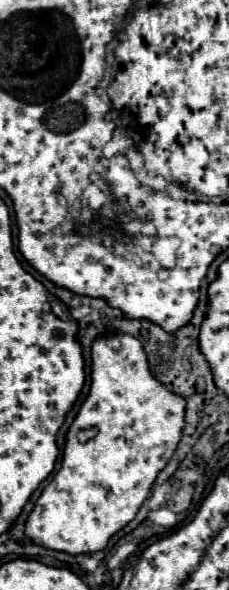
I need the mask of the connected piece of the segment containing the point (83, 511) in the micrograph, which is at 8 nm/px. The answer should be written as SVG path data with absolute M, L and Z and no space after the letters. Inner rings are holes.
M105 335L103 339L97 339L93 343L93 349L91 349L91 355L93 355L93 365L91 365L91 391L87 395L87 399L83 401L73 425L69 427L69 433L67 433L67 445L65 445L65 451L63 451L63 463L61 463L61 469L55 473L55 477L51 479L51 483L43 489L41 497L37 499L27 523L25 523L25 533L27 537L31 537L35 543L39 545L45 545L49 549L55 549L55 551L65 551L65 553L71 553L71 555L77 555L77 553L93 553L93 551L101 551L107 547L107 541L111 539L111 535L115 535L119 529L123 529L133 517L135 513L139 511L139 507L143 505L143 501L147 499L149 491L151 491L151 485L157 477L157 473L167 465L167 461L171 459L171 455L175 453L177 449L177 443L181 439L181 429L183 429L183 417L185 417L185 399L167 391L149 371L149 365L147 365L147 357L145 357L145 351L143 351L143 345L131 337L131 335ZM81 431L87 431L89 435L85 435L85 443L81 443L79 439L79 433Z

